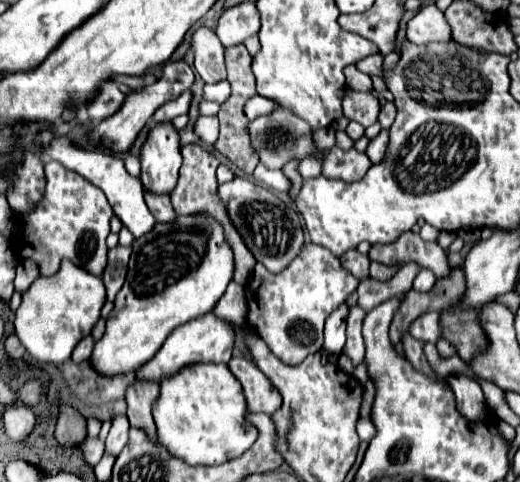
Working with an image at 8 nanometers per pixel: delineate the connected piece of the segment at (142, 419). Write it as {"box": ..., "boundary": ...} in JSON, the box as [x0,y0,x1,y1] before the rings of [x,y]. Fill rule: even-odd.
{"box":[125,378,159,440],"boundary":[[[135,378],[131,386],[127,388],[125,400],[127,400],[127,418],[131,426],[143,428],[151,440],[157,438],[157,428],[153,422],[151,406],[155,398],[159,396],[159,382],[155,380],[139,380]]]}

